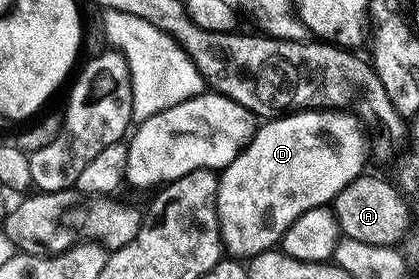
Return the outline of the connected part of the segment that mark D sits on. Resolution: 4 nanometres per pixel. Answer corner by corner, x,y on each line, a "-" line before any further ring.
307,109
284,113
282,116
275,116
271,119
273,119
272,122
267,122
264,126
262,123
256,129
255,135
251,138
251,143
219,174
219,187
217,188
217,200
215,201
215,211
219,217
219,234
223,238
224,251
235,260
250,260
256,254
263,254
267,250
278,247
283,241
284,232
291,227
293,220
297,220
297,216
301,216
318,206
327,206
334,203
337,195
355,178
364,173
366,166
363,165
369,162
369,142
365,137
365,130
360,119
354,113
339,109

